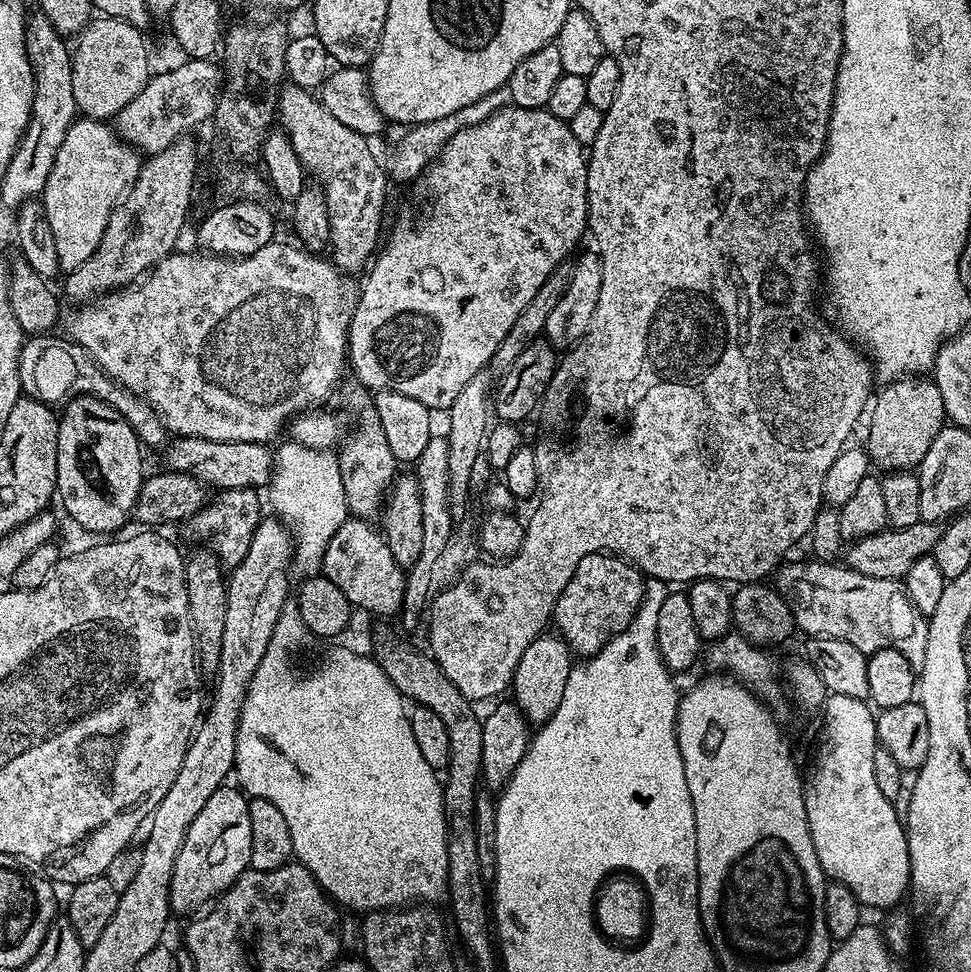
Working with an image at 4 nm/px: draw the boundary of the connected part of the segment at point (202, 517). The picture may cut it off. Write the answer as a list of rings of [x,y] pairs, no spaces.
[[[225,488],[217,491],[216,496],[207,501],[190,519],[183,521],[184,536],[193,540],[193,545],[209,548],[220,559],[225,569],[231,570],[242,562],[246,550],[250,548],[250,538],[254,538],[254,530],[259,526],[261,493],[255,488]]]

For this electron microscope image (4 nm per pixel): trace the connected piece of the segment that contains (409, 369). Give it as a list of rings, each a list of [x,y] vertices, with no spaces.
[[[502,107],[490,114],[485,121],[458,130],[458,132],[442,146],[441,152],[428,164],[428,167],[416,177],[414,183],[411,185],[411,188],[413,187],[413,194],[420,199],[420,205],[416,208],[416,217],[414,217],[413,220],[398,221],[397,224],[393,226],[392,233],[388,236],[388,241],[386,241],[386,236],[382,247],[375,253],[374,259],[371,261],[370,267],[363,277],[363,279],[365,278],[364,289],[362,287],[359,289],[356,298],[356,306],[352,309],[352,321],[348,324],[347,363],[350,365],[351,375],[359,380],[365,388],[369,390],[389,388],[398,394],[406,394],[406,398],[414,398],[414,402],[422,402],[422,406],[426,406],[427,408],[433,410],[439,410],[439,408],[440,410],[447,410],[454,402],[454,398],[458,398],[458,393],[466,386],[466,382],[470,382],[470,378],[472,378],[474,374],[485,371],[485,369],[491,365],[494,350],[498,350],[499,344],[502,343],[502,338],[506,338],[506,333],[510,331],[510,326],[514,326],[514,321],[518,319],[518,314],[522,314],[522,310],[526,310],[526,306],[530,306],[530,298],[534,298],[534,294],[538,294],[542,282],[546,282],[546,278],[550,278],[552,271],[565,263],[564,259],[566,259],[568,255],[571,257],[573,253],[577,251],[576,243],[578,243],[583,236],[586,236],[586,229],[588,226],[588,160],[586,159],[585,145],[584,148],[580,145],[579,138],[572,133],[572,127],[573,125],[569,123],[569,121],[554,118],[554,114],[550,114],[547,108]]]

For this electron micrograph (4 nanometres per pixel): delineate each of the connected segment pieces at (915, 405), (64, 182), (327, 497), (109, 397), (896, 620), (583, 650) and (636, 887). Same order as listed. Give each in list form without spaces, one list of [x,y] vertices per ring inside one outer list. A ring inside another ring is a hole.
[[[901,378],[885,383],[881,388],[884,389],[875,393],[870,408],[872,421],[868,424],[866,443],[868,459],[875,467],[876,464],[880,467],[881,473],[919,469],[922,458],[926,458],[926,450],[930,450],[930,442],[934,442],[946,426],[942,394],[935,379]]]
[[[76,118],[66,130],[65,141],[58,147],[53,169],[42,193],[46,218],[50,222],[50,230],[54,230],[54,246],[58,246],[58,262],[61,273],[67,274],[78,270],[94,250],[98,250],[98,242],[102,242],[102,234],[106,230],[106,222],[110,222],[110,214],[127,193],[130,185],[138,178],[141,153],[131,144],[120,139],[115,127],[103,120]]]
[[[287,442],[275,449],[272,458],[272,479],[266,496],[272,499],[277,517],[290,526],[293,538],[292,563],[297,577],[307,578],[321,571],[326,546],[334,538],[334,530],[350,518],[346,490],[342,486],[342,470],[338,470],[337,453],[326,448]]]
[[[41,334],[28,336],[18,358],[18,378],[21,393],[29,400],[41,400],[49,406],[60,406],[75,396],[93,396],[106,402],[134,430],[145,449],[159,449],[166,440],[166,429],[160,415],[142,398],[126,390],[116,380],[111,380],[82,345],[74,344],[63,335]],[[57,404],[57,405],[56,405]]]
[[[807,558],[808,560],[796,560],[793,564],[789,562],[781,563],[778,571],[774,576],[774,587],[776,591],[782,593],[794,614],[794,622],[797,629],[802,633],[805,632],[805,637],[825,636],[826,638],[842,638],[842,642],[850,642],[850,646],[858,646],[858,650],[862,650],[865,654],[871,654],[878,650],[886,650],[893,648],[898,650],[898,654],[902,654],[902,658],[906,658],[906,662],[910,662],[910,666],[919,670],[922,662],[926,662],[926,642],[928,641],[928,620],[914,606],[914,602],[910,602],[910,598],[906,594],[903,583],[900,580],[887,580],[886,578],[867,577],[866,574],[856,573],[852,568],[845,566],[840,562],[829,562],[827,560],[817,560],[815,558]]]
[[[595,552],[578,562],[575,574],[552,611],[554,628],[577,657],[598,654],[617,632],[626,630],[640,611],[646,577],[630,560],[611,552]]]
[[[633,867],[609,868],[601,875],[590,896],[590,927],[604,942],[614,944],[618,950],[636,944],[652,944],[653,932],[642,926],[642,922],[652,920],[648,912],[652,902],[656,902],[654,891],[642,884]]]

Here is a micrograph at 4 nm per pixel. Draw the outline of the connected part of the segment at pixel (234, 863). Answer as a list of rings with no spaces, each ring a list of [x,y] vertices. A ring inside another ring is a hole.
[[[239,787],[219,788],[210,794],[198,818],[190,822],[182,850],[178,850],[178,862],[174,862],[174,878],[170,882],[170,908],[173,913],[195,913],[203,909],[209,902],[223,896],[242,873],[249,871],[251,822],[248,801],[249,797]]]

